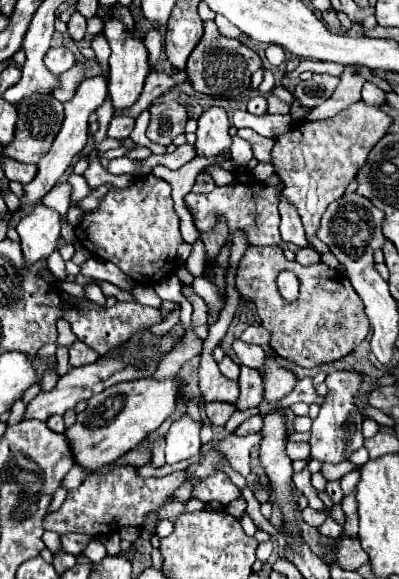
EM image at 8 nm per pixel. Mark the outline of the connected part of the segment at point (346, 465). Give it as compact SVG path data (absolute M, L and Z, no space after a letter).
M345 460L341 464L323 464L321 472L328 481L339 480L345 474L356 468L356 465Z

